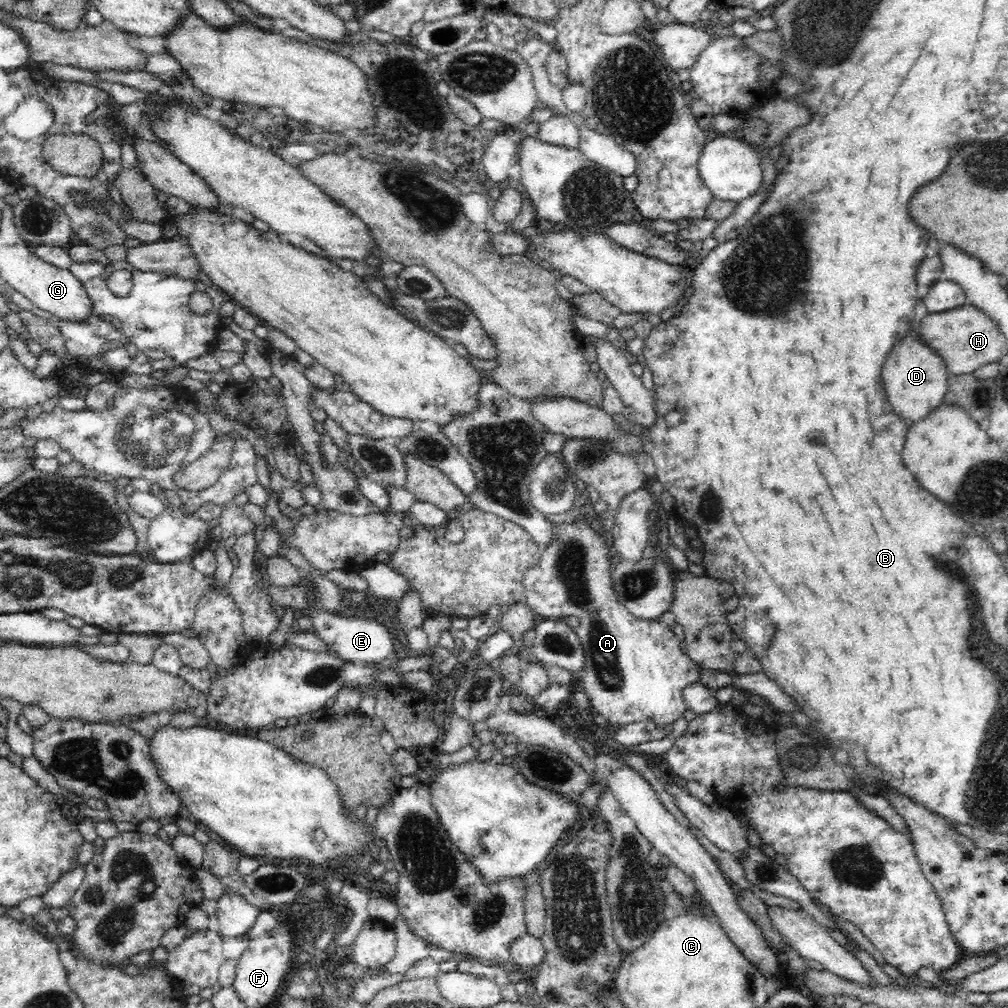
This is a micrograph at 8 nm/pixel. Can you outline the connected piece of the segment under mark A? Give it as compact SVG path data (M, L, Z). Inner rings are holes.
M578 514L578 524L568 526L566 522L558 524L556 542L545 544L546 552L536 566L524 572L524 592L522 602L536 616L548 619L548 616L570 615L580 620L575 633L583 647L584 668L577 678L577 687L584 691L590 702L608 722L608 725L624 726L632 722L647 721L652 727L672 724L684 716L687 706L683 699L683 690L688 685L699 682L702 668L680 649L680 640L674 635L672 627L656 619L641 619L630 614L623 602L617 597L615 583L612 582L612 564L608 562L606 540L588 526L584 514Z

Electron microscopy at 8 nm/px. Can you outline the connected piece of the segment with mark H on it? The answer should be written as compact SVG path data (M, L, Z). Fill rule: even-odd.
M972 304L953 310L928 313L922 319L919 334L932 351L947 364L950 375L970 374L982 366L998 363L1007 354L1007 341L999 327L987 315Z

